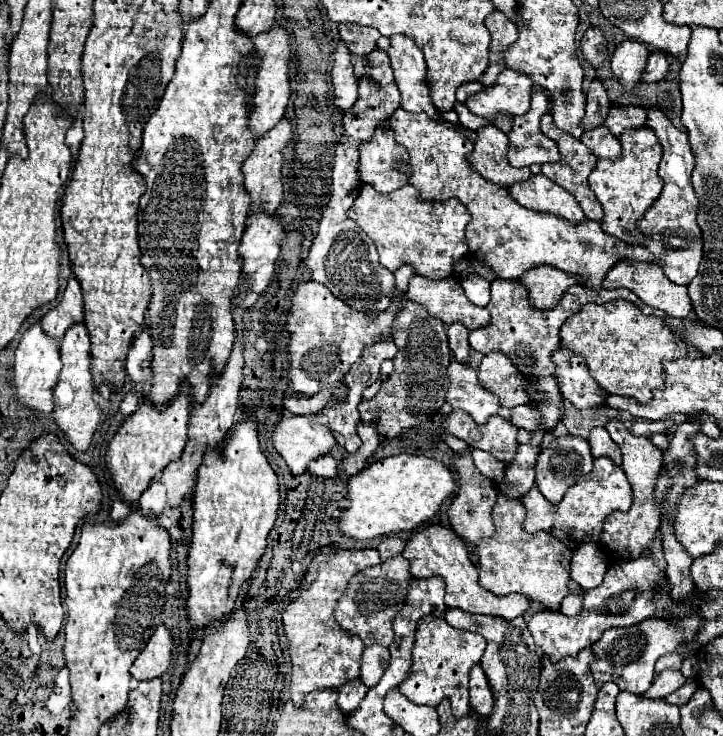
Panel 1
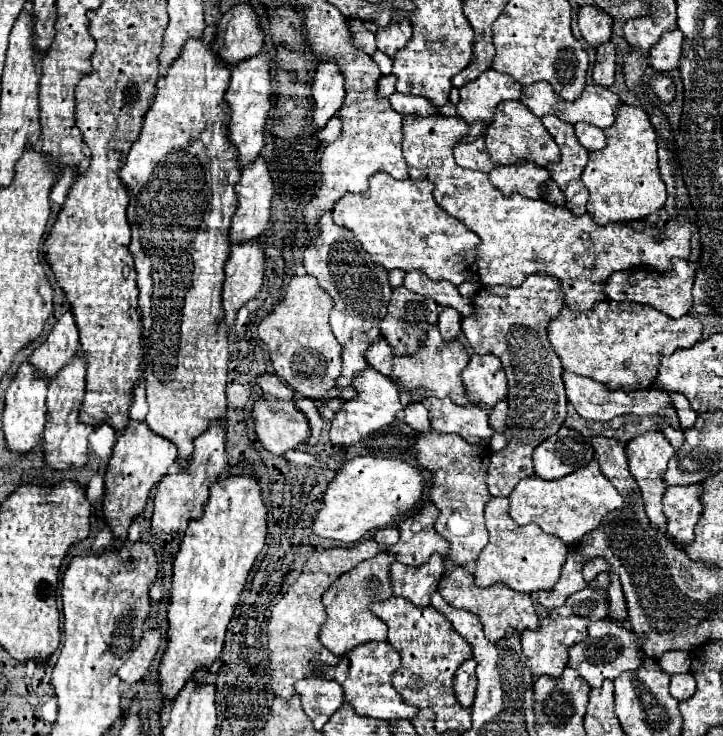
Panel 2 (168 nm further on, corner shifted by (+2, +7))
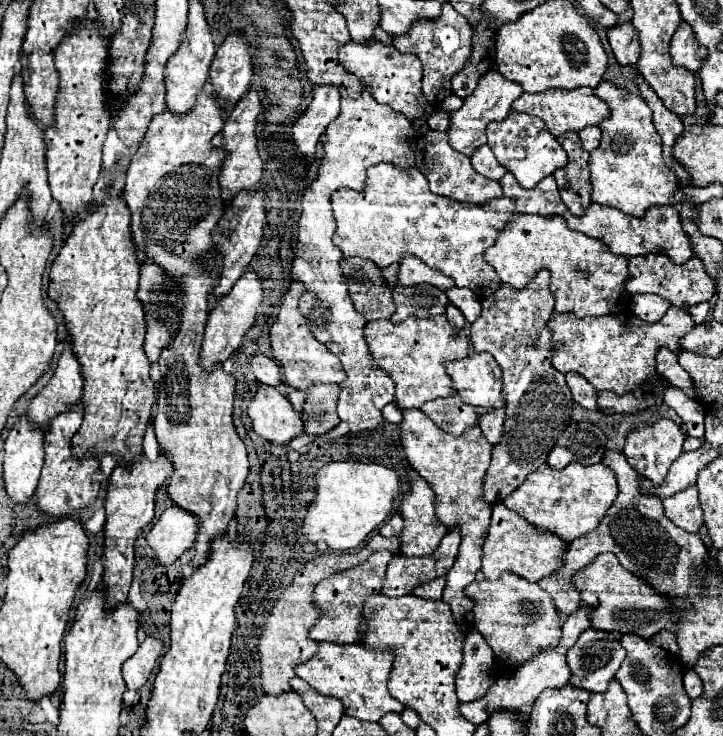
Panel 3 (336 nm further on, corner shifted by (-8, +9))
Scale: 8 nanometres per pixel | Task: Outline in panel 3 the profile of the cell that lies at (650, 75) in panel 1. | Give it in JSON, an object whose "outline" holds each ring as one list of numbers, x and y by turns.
{"outline":[[682,22,680,28,674,32,670,44,670,56,676,66,684,66,692,72,698,72,702,68,702,62,706,58,706,48,696,42,694,30,688,22]]}

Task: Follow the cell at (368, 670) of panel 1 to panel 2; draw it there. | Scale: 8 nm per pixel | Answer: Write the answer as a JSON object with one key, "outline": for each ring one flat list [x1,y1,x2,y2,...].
{"outline":[[368,642,348,652,336,666,322,668,320,676,340,682,344,688,344,700,350,702,356,714,360,716,372,716,384,720,400,720,400,718,410,720,410,716,416,716,420,708,404,704,404,700,396,698,398,694,392,688,394,666,400,666,400,654,388,642]]}

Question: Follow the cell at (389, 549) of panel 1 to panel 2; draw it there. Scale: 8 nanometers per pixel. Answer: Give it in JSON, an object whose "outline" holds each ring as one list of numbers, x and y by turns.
{"outline":[[396,526,380,528,380,530,376,530,374,540,380,544,380,548,382,548,382,550,386,550,386,548,390,548,392,544,396,544,396,542,398,542,398,528,396,528]]}

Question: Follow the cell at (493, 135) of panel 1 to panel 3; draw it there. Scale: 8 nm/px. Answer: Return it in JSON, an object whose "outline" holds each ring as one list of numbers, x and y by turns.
{"outline":[[480,146,478,150,474,150,470,160,472,160,474,170,478,174,490,178,490,180,500,180,506,174,506,170,498,164,498,160,496,160,494,152,490,150,490,146]]}

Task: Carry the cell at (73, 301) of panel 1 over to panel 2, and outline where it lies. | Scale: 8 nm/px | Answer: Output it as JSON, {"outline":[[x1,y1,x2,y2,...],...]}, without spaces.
{"outline":[[66,308,66,312,54,322,46,340,34,350,30,362,40,372,46,372,48,378,54,378,78,348,80,348,80,340,78,340,76,320,72,316,72,310]]}

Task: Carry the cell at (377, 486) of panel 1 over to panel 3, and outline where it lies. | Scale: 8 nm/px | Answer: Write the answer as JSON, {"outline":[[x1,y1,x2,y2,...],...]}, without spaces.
{"outline":[[330,462,322,466,314,478,316,496,308,506,300,532,308,542,324,542,332,552,358,548,374,528,390,518,402,496,398,474,374,462]]}

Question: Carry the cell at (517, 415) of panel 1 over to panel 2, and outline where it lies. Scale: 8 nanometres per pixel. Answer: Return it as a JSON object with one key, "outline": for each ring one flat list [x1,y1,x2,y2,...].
{"outline":[[500,402,494,406,492,414,490,414,490,424,496,432,504,432,504,424,506,424,506,418,508,418,508,404,506,402]]}

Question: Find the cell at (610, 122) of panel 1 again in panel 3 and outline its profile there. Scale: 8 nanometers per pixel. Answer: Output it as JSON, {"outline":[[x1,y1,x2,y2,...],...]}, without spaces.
{"outline":[[574,88,574,90,544,90,544,92,536,92,536,94,522,94,518,100,514,100,512,112,526,112,530,116,538,116,540,120,544,120,546,128,550,130,550,134,560,136,568,130,572,132,580,132,586,126,598,126,604,118,610,116,610,108,606,106,606,102,598,100,594,96,592,88]]}

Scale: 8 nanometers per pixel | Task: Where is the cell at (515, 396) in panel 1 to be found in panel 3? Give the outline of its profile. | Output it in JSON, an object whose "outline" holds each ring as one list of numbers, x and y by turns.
{"outline":[[472,352,458,362,446,362,446,372,450,372,454,392,462,398,462,402,476,406,476,408,504,408,502,370,490,354]]}

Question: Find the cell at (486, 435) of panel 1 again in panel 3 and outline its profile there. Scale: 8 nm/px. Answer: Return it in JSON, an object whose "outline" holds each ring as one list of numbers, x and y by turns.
{"outline":[[456,394,426,402,420,410,430,420,434,420,434,424,438,428,442,428,444,432,450,432,454,436,460,436,460,434,464,434,466,428,478,424,478,416,476,416,474,406,464,404]]}

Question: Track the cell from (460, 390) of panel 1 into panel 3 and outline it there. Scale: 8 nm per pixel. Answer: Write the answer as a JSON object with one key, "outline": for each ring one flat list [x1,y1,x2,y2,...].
{"outline":[[444,314,424,320,408,316,400,324,392,324,392,320,366,322,364,340,374,358,374,366,394,378,394,396,402,408,420,408,424,402,454,394,450,386,450,376,444,370,444,362,468,356,468,338,462,330,450,326]]}

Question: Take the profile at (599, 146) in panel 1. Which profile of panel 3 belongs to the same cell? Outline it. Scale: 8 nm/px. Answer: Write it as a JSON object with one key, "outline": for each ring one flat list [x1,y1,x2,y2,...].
{"outline":[[588,126,588,128,584,128,578,136,580,136,580,140,582,140,584,150,588,150,588,152,596,150,596,148,598,148,598,144,600,144,600,138,602,138,602,134,600,134,600,128,598,128,598,126]]}

